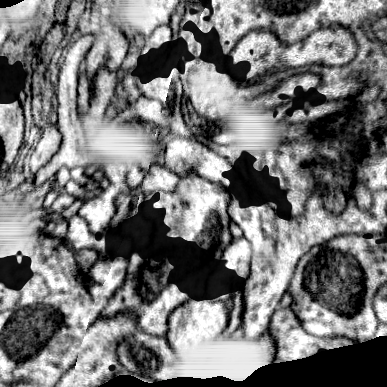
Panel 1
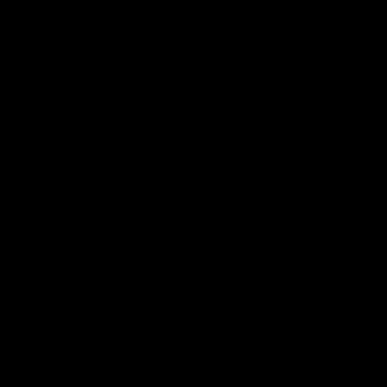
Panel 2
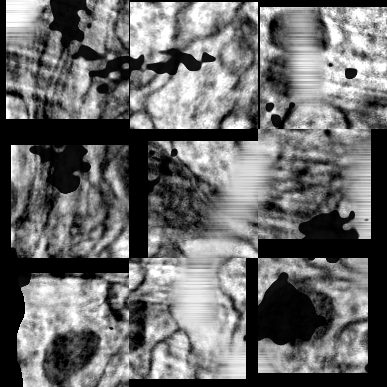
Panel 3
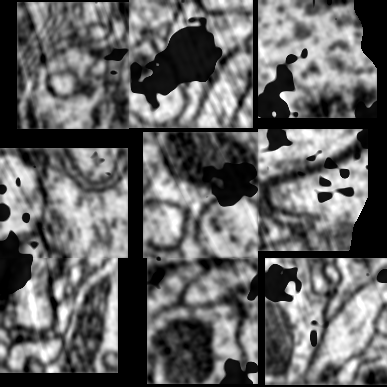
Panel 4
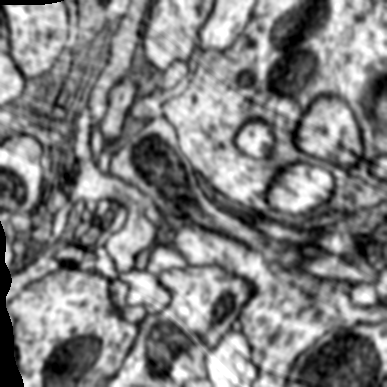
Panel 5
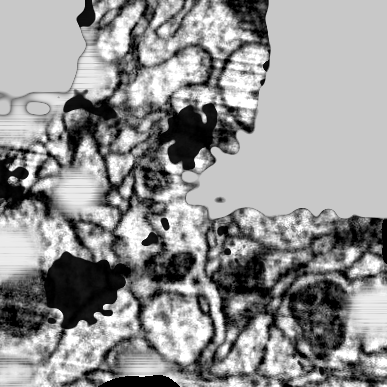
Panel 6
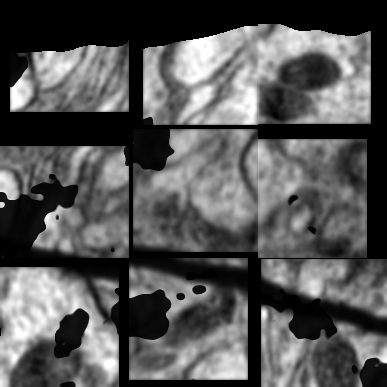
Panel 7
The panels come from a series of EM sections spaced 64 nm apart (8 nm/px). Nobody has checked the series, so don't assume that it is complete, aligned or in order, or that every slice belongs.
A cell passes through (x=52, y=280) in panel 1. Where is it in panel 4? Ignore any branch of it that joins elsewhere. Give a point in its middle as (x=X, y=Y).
(x=277, y=324)

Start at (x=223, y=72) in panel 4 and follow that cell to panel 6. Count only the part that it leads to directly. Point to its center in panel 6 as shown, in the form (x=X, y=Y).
(x=248, y=350)

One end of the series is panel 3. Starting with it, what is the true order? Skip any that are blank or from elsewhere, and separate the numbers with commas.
3, 5, 1, 7, 6, 4

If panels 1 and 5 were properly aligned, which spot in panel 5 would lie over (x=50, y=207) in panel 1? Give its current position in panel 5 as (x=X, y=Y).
(x=77, y=246)

